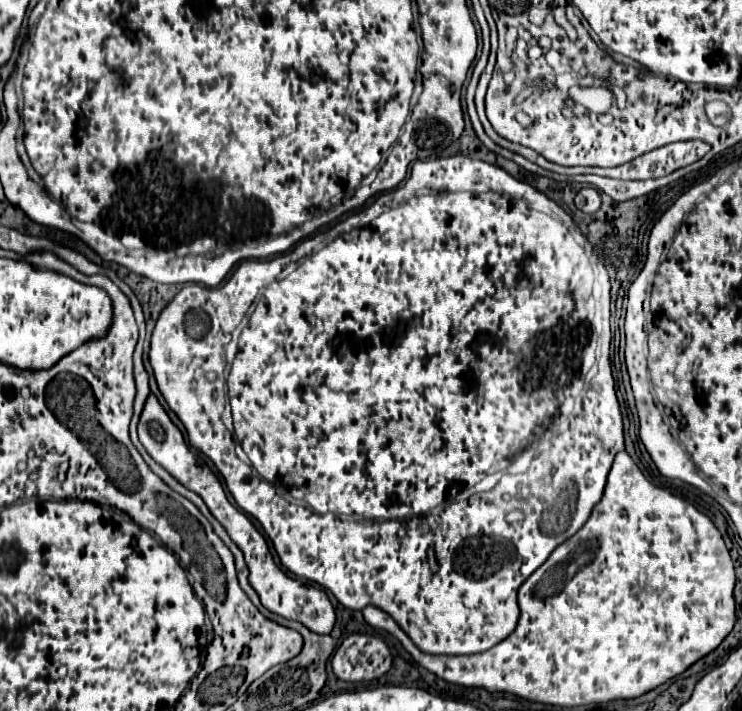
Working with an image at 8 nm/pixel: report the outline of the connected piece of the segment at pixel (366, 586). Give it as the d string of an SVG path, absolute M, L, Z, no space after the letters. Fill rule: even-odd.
M455 155L455 157L447 157L447 159L435 159L435 161L415 161L415 165L413 165L413 169L411 169L411 175L409 175L409 179L407 179L407 183L405 183L405 185L401 185L401 187L399 187L399 189L393 189L393 191L387 191L387 193L383 193L383 195L379 195L379 197L377 197L377 201L375 201L375 203L373 203L373 205L369 205L369 207L365 207L365 209L363 209L363 211L359 211L359 213L355 213L355 215L351 215L351 217L347 217L347 219L345 219L345 221L339 221L339 223L337 223L337 225L333 225L333 227L331 227L331 229L327 229L327 231L323 231L323 233L316 233L316 234L315 234L315 235L313 235L313 237L309 237L309 239L305 239L305 241L303 241L303 243L299 243L299 245L297 245L297 247L295 247L295 249L291 249L291 253L283 253L283 255L278 255L278 256L279 256L279 257L275 257L275 259L271 259L271 261L255 261L255 259L249 259L249 261L243 261L243 263L241 263L241 265L239 265L239 266L238 266L238 267L237 267L237 269L235 269L235 273L233 273L233 275L231 275L231 279L229 279L229 281L227 281L227 283L225 283L225 285L223 285L223 287L215 287L215 289L209 289L209 287L201 287L201 285L187 285L187 287L185 287L185 289L181 289L181 291L179 291L179 293L177 293L177 295L175 295L175 297L173 297L173 301L171 301L171 303L169 303L169 305L167 305L167 307L165 307L165 309L163 309L163 311L161 311L161 315L159 315L159 319L157 319L157 325L155 325L155 331L153 331L153 337L151 337L151 351L149 351L149 361L151 361L151 367L153 367L153 373L155 373L155 379L157 379L157 385L159 385L159 389L161 389L161 393L163 393L163 397L165 397L165 401L167 401L167 405L169 405L169 407L171 407L171 411L175 411L175 413L177 413L177 417L179 417L179 419L181 419L181 423L183 423L183 425L185 425L185 429L187 429L187 435L189 435L189 443L191 443L191 445L193 445L193 447L195 447L195 449L199 449L199 451L203 451L203 453L205 453L205 455L207 455L207 457L209 457L209 459L211 459L211 461L213 461L213 463L215 463L215 467L217 467L217 469L219 469L219 473L221 473L221 475L227 475L227 479L225 479L225 481L227 481L227 489L229 489L229 493L231 493L231 495L233 495L233 499L235 499L235 503L237 503L237 505L239 505L239 507L241 507L241 509L243 509L243 511L245 511L245 513L249 513L249 515L253 515L253 517L255 517L255 519L257 519L257 521L259 521L259 523L261 523L261 527L263 527L263 531L265 531L265 533L267 533L267 537L269 537L269 539L271 539L271 541L273 541L273 547L275 547L275 551L277 551L277 555L279 555L279 559L281 559L281 563L283 563L283 567L285 567L285 569L289 569L289 571L291 571L291 573L293 573L293 575L297 575L297 577L303 577L303 579L309 579L309 581L313 581L313 583L317 583L317 585L321 585L321 587L323 587L323 589L327 589L327 591L331 591L331 593L333 593L333 595L335 595L335 597L337 597L337 601L339 601L339 603L341 603L341 605L345 605L345 607L349 607L349 609L357 609L357 611L359 611L359 609L363 609L363 607L365 607L365 605L375 605L375 607L379 607L379 609L383 609L383 611L387 611L387 613L389 613L389 615L391 615L391 617L393 617L393 619L395 619L395 621L397 621L397 625L399 625L399 627L401 627L401 629L403 629L403 631L405 631L405 633L407 633L407 635L409 635L409 637L411 637L411 641L413 641L413 643L415 643L415 645L417 645L417 647L419 647L419 649L421 649L421 651L425 651L425 653L433 653L433 655L437 655L437 653L439 653L439 655L441 655L441 653L443 653L443 655L471 655L471 653L481 653L481 651L487 651L487 649L491 649L491 647L495 647L495 645L497 645L497 643L499 643L499 641L503 641L503 639L505 639L505 637L509 637L509 635L511 635L511 633L513 633L513 629L515 629L515 625L517 625L517 619L519 619L519 605L517 605L517 589L519 589L519 587L521 587L521 585L523 585L523 581L525 581L525 579L527 579L527 577L529 577L529 575L531 575L531 573L533 573L533 571L535 571L535 569L537 569L537 567L541 567L541 565L543 565L543 563L545 563L545 561L547 561L547 557L549 557L549 555L551 555L551 551L553 551L553 549L555 549L555 547L557 547L557 545L561 545L561 543L563 543L563 541L565 541L565 539L569 539L569 537L573 537L573 535L575 535L575 533L577 533L577 531L579 531L579 527L581 527L581 525L583 525L583 523L585 523L585 521L587 521L587 519L589 519L589 515L591 515L591 509L593 509L593 507L595 507L595 503L597 503L597 501L599 501L599 499L601 499L601 497L603 497L603 489L605 489L605 483L607 483L607 473L609 473L609 469L611 469L611 463L613 463L613 459L615 459L615 453L619 453L619 451L623 451L623 449L625 449L625 443L623 443L623 419L621 419L621 409L619 409L619 402L618 402L618 400L617 400L617 397L616 397L616 392L615 392L615 380L614 380L614 378L613 378L613 375L612 375L612 368L611 368L611 365L609 365L609 341L611 341L611 340L612 340L612 337L613 337L613 334L612 334L612 331L609 331L609 305L611 305L611 285L609 285L609 275L607 275L607 271L605 271L605 265L603 265L603 263L601 263L601 261L599 261L599 259L597 259L597 255L595 255L595 253L593 253L593 247L591 247L591 243L589 243L589 241L587 241L587 237L585 237L585 235L583 235L583 233L581 233L581 231L579 231L579 227L575 227L575 223L573 223L573 221L571 221L571 217L569 217L569 215L567 215L567 213L565 213L565 211L563 211L563 209L561 209L561 207L559 207L559 205L557 205L557 203L553 203L553 201L551 201L551 199L547 199L547 197L545 197L545 195L543 195L543 193L539 193L539 191L537 191L537 189L533 189L533 187L531 187L531 185L527 185L527 183L521 183L521 181L517 181L517 179L513 179L513 177L511 177L511 175L509 175L509 173L505 173L505 171L503 171L503 169L501 169L501 167L497 167L497 165L489 165L489 163L485 163L485 161L477 161L477 159L469 159L469 157L463 157L463 155ZM261 291L263 291L263 295L261 295L261 299L259 299L259 301L257 301L257 307L255 307L255 311L253 311L253 313L251 313L251 317L249 317L249 323L247 323L247 325L245 325L245 327L243 327L243 333L241 333L241 339L239 339L239 353L237 353L237 357L235 357L235 361L233 361L233 371L231 371L231 373L229 373L229 379L227 379L227 385L229 385L229 404L230 404L230 406L231 406L231 413L232 413L232 418L233 418L233 425L234 425L234 434L235 434L235 435L237 435L237 439L239 439L239 443L241 443L241 447L243 447L243 451L245 451L245 453L247 453L247 457L249 457L249 461L251 461L251 465L247 465L247 463L243 463L243 461L241 461L241 459L239 459L239 457L237 457L237 455L236 455L236 452L235 452L235 447L236 447L236 444L235 444L235 442L234 442L234 439L233 439L233 434L232 434L232 437L231 437L231 433L229 433L229 432L231 432L231 431L230 431L230 429L229 429L229 428L228 428L228 426L226 426L226 424L225 424L225 423L223 423L223 409L225 409L225 403L227 403L227 399L225 399L225 345L227 345L227 343L229 343L229 341L231 341L231 333L233 333L233 329L235 329L235 327L237 327L237 325L239 325L239 323L241 323L241 321L243 321L243 317L245 317L245 315L247 315L247 311L249 311L249 307L251 307L251 305L253 305L253 301L255 301L255 297L257 297L257 293L261 293ZM555 327L559 327L559 379L555 379ZM579 379L581 379L581 381L583 381L583 383L585 383L585 389L583 389L583 391L585 391L585 393L579 393L579 389L575 389L575 381L579 381ZM557 387L561 387L561 393L577 393L577 397L575 397L575 405L573 405L573 411L571 411L571 407L569 407L569 409L565 409L565 413L563 413L563 407L561 407L561 403L559 403L559 399L557 399ZM555 419L561 419L561 427L553 427L553 429L551 429L551 431L555 431L555 433L553 433L553 435L555 435L555 439L551 439L551 437L549 437L549 431L545 431L545 429L549 429L549 427L551 427L551 421L555 421ZM464 490L468 490L468 495L466 495L466 496L465 496L465 497L463 497L463 499L461 499L461 498L460 498L460 493L461 493L461 492L462 492L462 491L464 491Z

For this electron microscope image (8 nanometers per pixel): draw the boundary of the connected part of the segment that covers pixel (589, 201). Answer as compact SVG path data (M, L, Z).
M585 187L575 195L575 207L583 213L595 213L601 207L601 195L593 187Z

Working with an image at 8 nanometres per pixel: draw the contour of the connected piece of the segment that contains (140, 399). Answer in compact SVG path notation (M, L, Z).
M143 371L143 375L135 375L135 383L137 383L137 397L135 397L135 409L143 409L145 399L149 397L151 389L149 389L149 375L147 371Z

